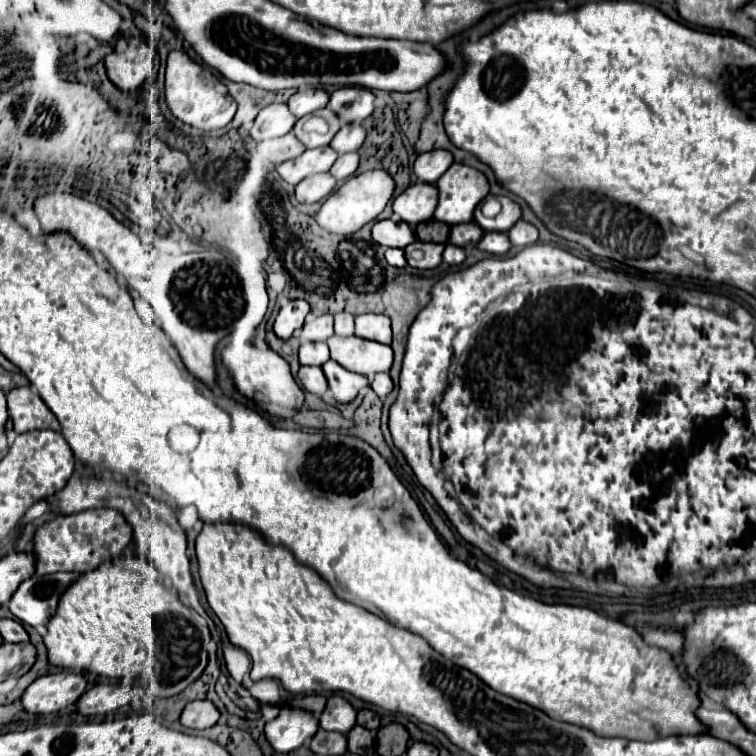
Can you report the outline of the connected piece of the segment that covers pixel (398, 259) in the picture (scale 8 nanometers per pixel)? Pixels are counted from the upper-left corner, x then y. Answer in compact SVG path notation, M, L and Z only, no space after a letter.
M388 248L386 250L386 260L388 260L390 266L396 266L396 268L404 268L406 266L404 250L400 250L400 248Z

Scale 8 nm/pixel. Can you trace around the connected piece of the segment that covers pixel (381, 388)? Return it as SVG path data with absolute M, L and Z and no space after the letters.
M376 374L374 376L374 380L372 380L372 390L380 396L380 398L386 398L386 394L390 394L390 390L394 388L394 384L392 384L392 378L390 378L390 374Z

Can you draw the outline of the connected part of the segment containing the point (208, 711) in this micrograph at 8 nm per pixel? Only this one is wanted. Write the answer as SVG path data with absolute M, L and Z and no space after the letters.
M210 700L188 702L186 708L184 708L184 712L182 712L182 716L180 716L180 722L186 728L192 728L192 730L210 728L218 720L220 720L220 712L218 712L218 708Z

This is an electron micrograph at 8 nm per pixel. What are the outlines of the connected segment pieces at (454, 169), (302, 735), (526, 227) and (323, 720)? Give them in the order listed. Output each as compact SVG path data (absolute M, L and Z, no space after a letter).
M452 164L436 186L440 190L440 202L434 218L452 226L474 220L474 208L490 192L486 176L466 164Z
M284 706L280 710L280 714L266 724L266 738L268 738L268 742L272 744L272 748L276 752L290 752L290 750L302 746L306 738L312 738L316 734L316 730L318 730L318 720L316 720L316 716L312 712L302 710L302 708Z
M520 220L512 226L512 230L508 230L508 236L512 246L530 246L538 240L538 228L526 220Z
M338 694L330 696L326 708L320 714L320 726L324 730L348 734L354 724L356 724L356 710L352 708L352 704Z

